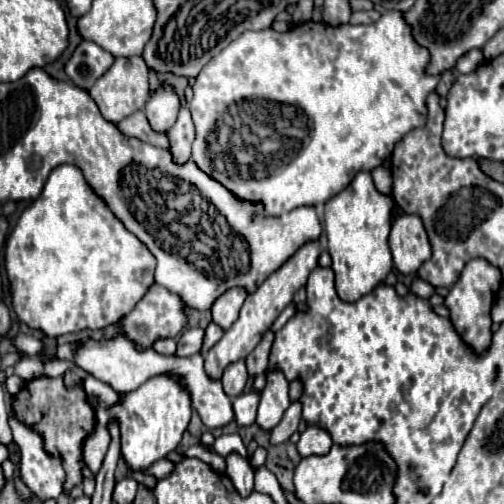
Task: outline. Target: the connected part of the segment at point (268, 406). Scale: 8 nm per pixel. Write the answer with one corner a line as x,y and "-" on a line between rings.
278,370
268,372
266,374
266,388
262,392
260,406
258,406
256,424
262,430
270,432
280,422
280,418
288,406
290,406
290,398
288,398
286,378
282,378
282,374
278,374

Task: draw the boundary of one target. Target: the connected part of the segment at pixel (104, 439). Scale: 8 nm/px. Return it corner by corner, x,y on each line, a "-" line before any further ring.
96,426
96,430
86,438
84,444
84,462
92,472
98,472
102,466
102,460
106,456
110,444
110,434
104,426

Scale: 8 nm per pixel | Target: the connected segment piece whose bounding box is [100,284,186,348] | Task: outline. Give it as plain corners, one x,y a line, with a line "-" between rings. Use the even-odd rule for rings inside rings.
154,284
138,302
138,306
130,314
126,314
118,324
102,330
100,338
116,338
120,334
126,334
128,340
132,340
138,348
152,348
152,344
158,338
176,338
182,332
182,328
186,326
186,314
182,310
184,310
182,300
176,294

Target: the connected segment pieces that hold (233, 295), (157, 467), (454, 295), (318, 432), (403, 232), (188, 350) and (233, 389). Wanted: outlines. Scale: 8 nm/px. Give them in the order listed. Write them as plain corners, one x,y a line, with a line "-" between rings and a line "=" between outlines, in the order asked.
230,288
226,290
214,304
212,304
212,320
222,328
228,330
236,318
238,310
242,308
242,302
246,298
246,290
242,288
=
161,459
154,462
150,467
142,472
152,475
157,479
167,477
174,469
174,463
166,459
=
476,258
466,264
460,280
450,288
450,294
446,296
446,306
450,308
452,324
456,326
458,334
476,350
482,352
492,342
492,318
490,308
496,300
498,288
502,284
502,274
498,268
490,266
486,260
=
308,426
296,444
296,450
302,458
324,456
330,452
330,448
332,448
330,434
326,434
326,430
322,430
318,426
=
402,214
390,230
390,250
396,270
402,274
416,272
430,258
430,242
422,220
416,214
=
186,328
176,340
176,356
190,356
200,352
204,330
202,328
=
238,360
234,364
230,364
224,374
222,374
222,388
226,392
226,396
230,400
234,400
236,396
242,394
246,382
248,382
248,372
246,372
246,366
244,366
244,360

